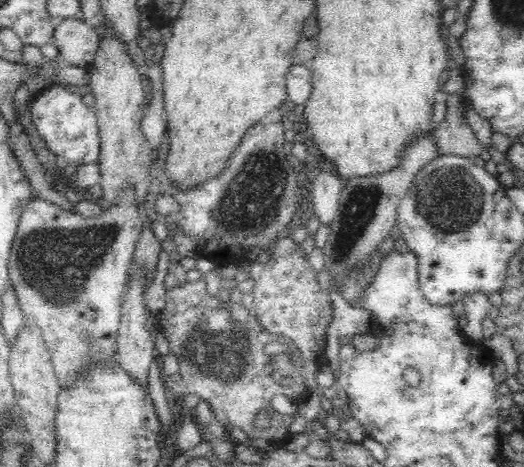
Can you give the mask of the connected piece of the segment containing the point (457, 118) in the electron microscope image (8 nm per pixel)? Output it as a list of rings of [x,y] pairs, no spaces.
[[[457,94],[449,95],[445,120],[432,129],[437,156],[456,155],[471,160],[485,149],[463,118],[466,114],[464,100]]]

